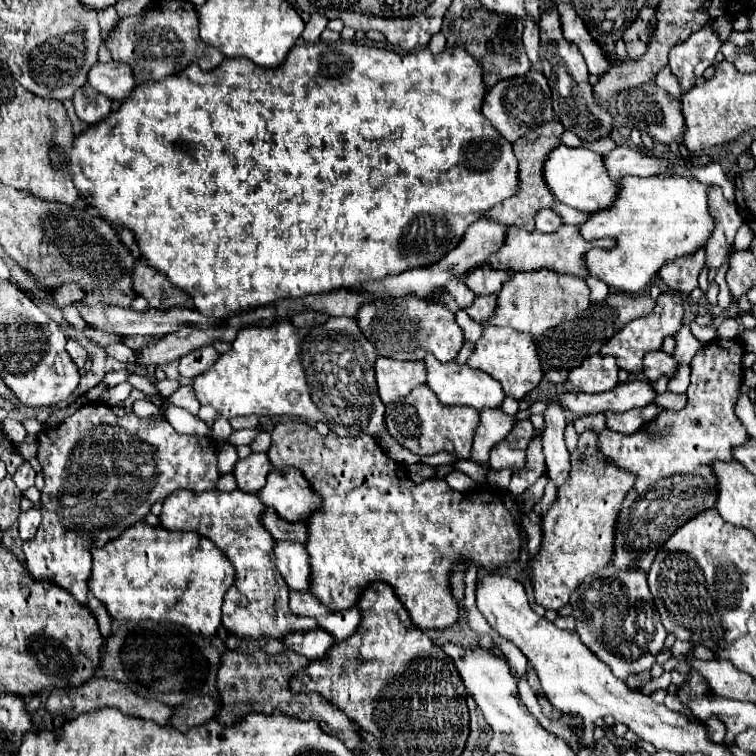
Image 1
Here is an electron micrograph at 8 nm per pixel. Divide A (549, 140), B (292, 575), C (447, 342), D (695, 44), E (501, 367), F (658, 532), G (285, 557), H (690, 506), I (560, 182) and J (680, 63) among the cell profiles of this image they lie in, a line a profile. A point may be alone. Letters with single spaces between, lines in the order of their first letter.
A
B G
C
D J
E
F H
I

